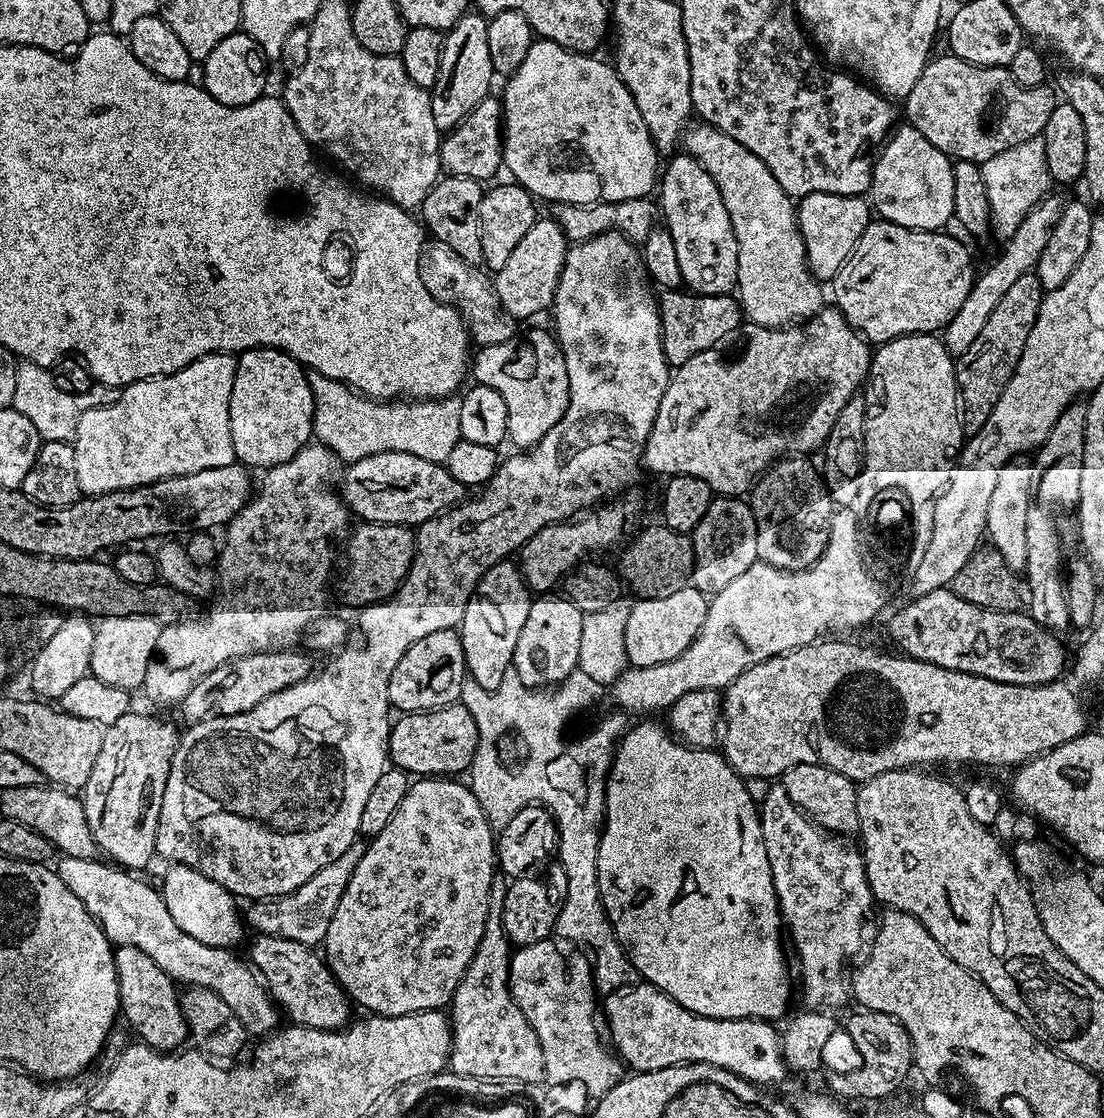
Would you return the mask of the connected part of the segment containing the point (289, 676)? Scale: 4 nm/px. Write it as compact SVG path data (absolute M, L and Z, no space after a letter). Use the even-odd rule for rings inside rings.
M296 651L251 652L218 666L213 672L206 674L206 678L202 678L202 682L198 682L198 686L194 686L190 694L186 694L186 698L178 705L178 711L188 719L189 725L193 725L209 716L233 716L254 710L254 706L258 706L258 702L266 702L270 694L278 694L313 675L313 657L307 651Z

